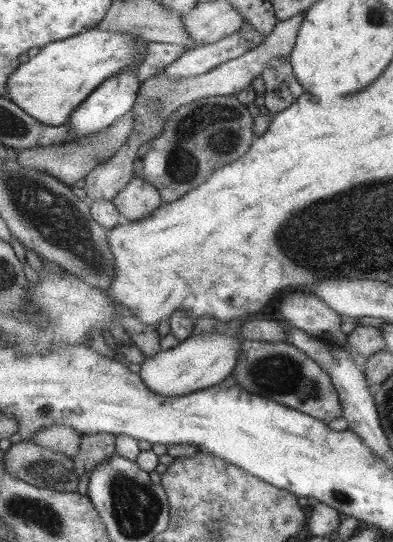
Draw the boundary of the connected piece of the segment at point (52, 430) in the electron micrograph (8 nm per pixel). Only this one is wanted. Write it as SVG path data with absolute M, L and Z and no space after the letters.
M50 425L44 431L32 435L31 441L44 446L44 448L62 452L73 459L80 450L82 437L78 435L76 429L72 429L68 425Z

